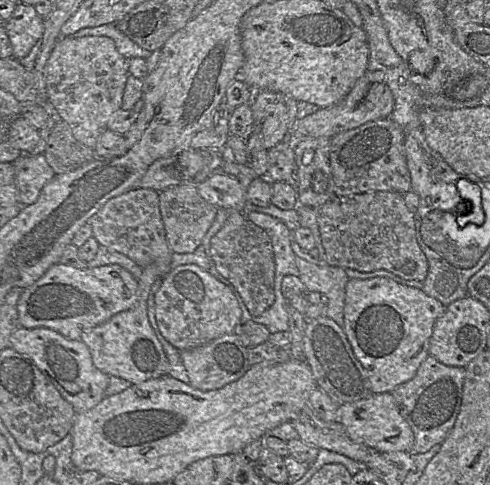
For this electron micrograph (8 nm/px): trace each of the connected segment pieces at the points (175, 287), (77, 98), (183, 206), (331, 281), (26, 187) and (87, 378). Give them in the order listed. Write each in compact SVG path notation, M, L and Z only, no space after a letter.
M196 264L171 269L155 294L156 323L162 336L179 351L195 348L233 333L242 321L234 290Z
M83 36L83 37L62 37L57 43L52 51L46 66L45 66L45 83L46 83L46 93L45 97L47 100L47 106L49 105L51 111L54 111L59 120L63 120L70 126L74 137L84 145L94 149L96 141L102 131L107 128L107 123L110 117L117 112L122 106L123 93L125 85L129 76L128 72L129 60L122 56L116 49L115 42L106 36Z
M180 184L161 191L159 207L168 246L176 254L191 253L198 248L219 210L200 196L195 184Z
M296 257L299 278L310 292L319 292L326 297L325 316L344 327L345 290L349 277L338 266L319 266Z
M24 153L16 161L15 181L22 206L35 203L42 189L56 176L43 153Z
M18 328L9 339L9 348L25 355L50 379L60 395L74 408L75 413L85 412L102 401L110 376L98 370L93 362L89 348L79 340L70 340L48 328L25 329Z

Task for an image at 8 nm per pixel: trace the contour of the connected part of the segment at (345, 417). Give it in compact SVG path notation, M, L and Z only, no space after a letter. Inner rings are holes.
M371 393L355 402L344 403L338 409L338 420L349 437L379 452L410 452L414 445L414 433L401 415L391 393Z

